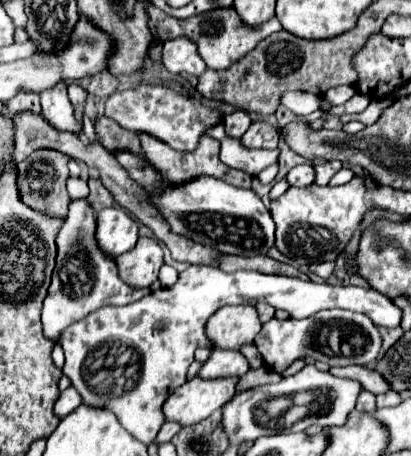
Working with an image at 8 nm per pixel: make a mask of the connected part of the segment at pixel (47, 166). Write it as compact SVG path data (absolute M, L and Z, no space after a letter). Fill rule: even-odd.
M51 148L35 150L33 154L29 154L29 158L19 162L17 164L17 168L19 168L17 184L19 184L21 200L37 210L51 214L51 216L65 216L67 208L71 204L71 198L67 194L67 178L69 178L67 162L69 162L67 154L51 150Z

